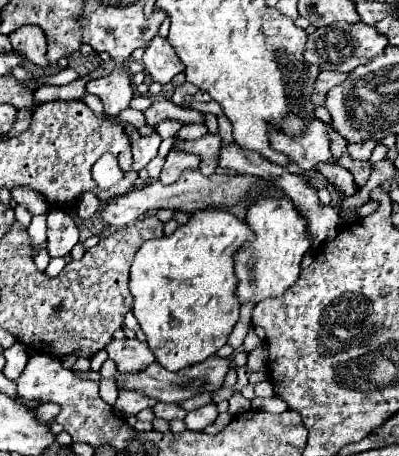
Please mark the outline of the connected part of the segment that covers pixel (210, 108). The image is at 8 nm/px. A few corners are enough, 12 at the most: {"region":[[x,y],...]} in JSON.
{"region":[[193,100],[191,106],[201,114],[223,114],[217,102],[207,104]]}

